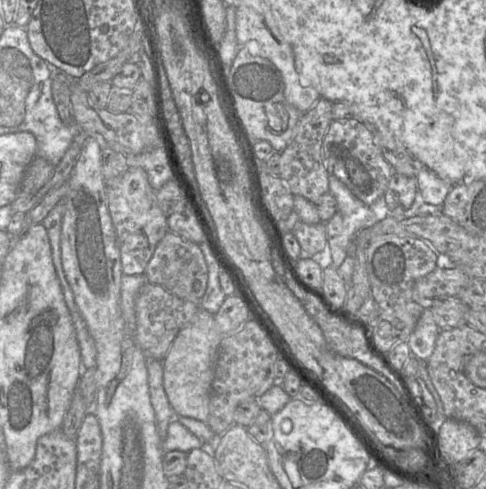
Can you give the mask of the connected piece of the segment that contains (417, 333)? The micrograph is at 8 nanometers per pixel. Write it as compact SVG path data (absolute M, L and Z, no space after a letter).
M424 309L417 321L415 329L406 341L412 355L418 360L426 362L435 349L439 333L440 328L434 321L432 311L430 309Z

